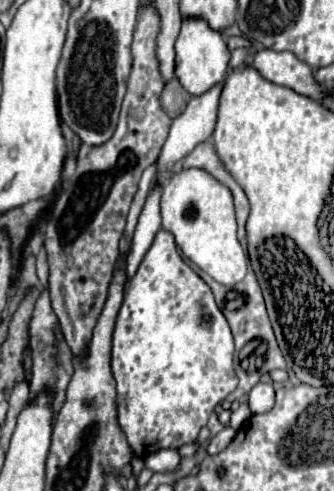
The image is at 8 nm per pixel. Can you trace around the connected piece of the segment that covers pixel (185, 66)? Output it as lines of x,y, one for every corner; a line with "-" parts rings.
183,20
181,32
175,42
175,76
181,82
181,86
191,96
201,96
215,84
221,84
225,80
227,64
229,48
223,42
223,36
219,32
213,32
205,24
205,20

